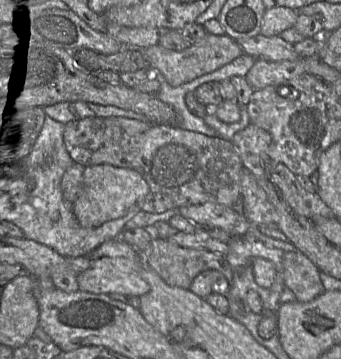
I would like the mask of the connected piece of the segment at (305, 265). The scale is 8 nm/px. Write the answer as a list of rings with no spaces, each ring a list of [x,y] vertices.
[[[296,250],[284,252],[282,264],[285,286],[292,291],[298,302],[309,302],[325,291],[320,280],[320,270],[301,251]]]

